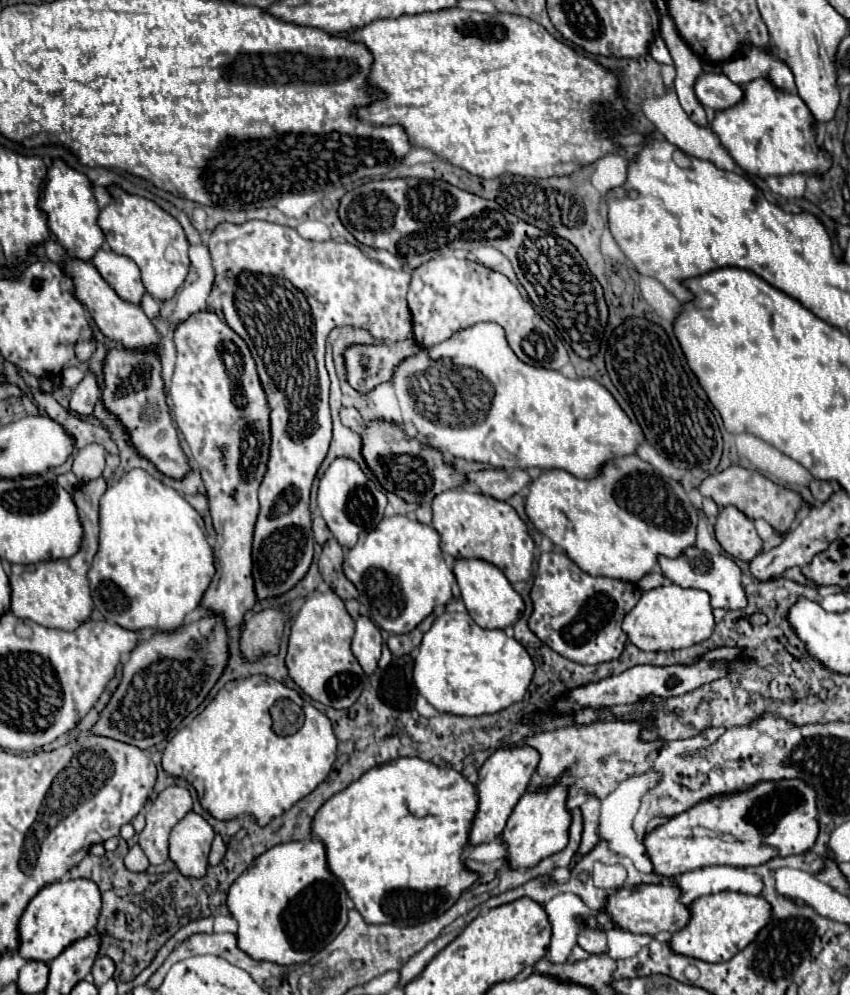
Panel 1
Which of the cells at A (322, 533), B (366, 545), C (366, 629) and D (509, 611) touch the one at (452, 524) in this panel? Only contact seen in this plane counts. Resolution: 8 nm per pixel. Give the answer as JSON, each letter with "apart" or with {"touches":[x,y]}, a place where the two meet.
{"A":"apart","B":{"touches":[440,535]},"C":"apart","D":{"touches":[490,564]}}

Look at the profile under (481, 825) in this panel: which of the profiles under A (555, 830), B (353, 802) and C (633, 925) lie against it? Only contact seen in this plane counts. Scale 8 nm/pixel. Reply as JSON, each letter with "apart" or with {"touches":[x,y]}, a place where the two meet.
{"A":{"touches":[510,814]},"B":{"touches":[475,814]},"C":"apart"}

